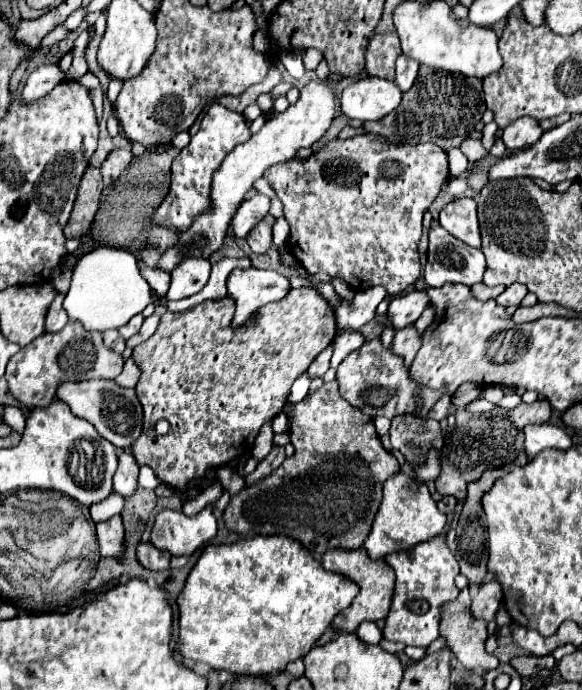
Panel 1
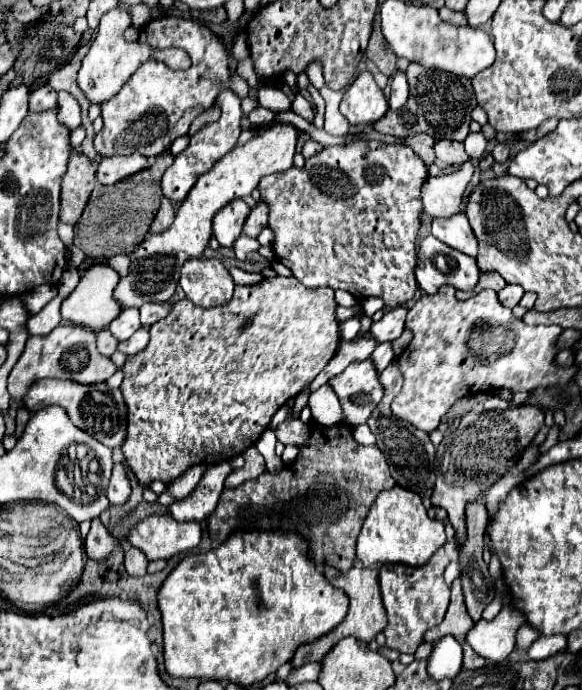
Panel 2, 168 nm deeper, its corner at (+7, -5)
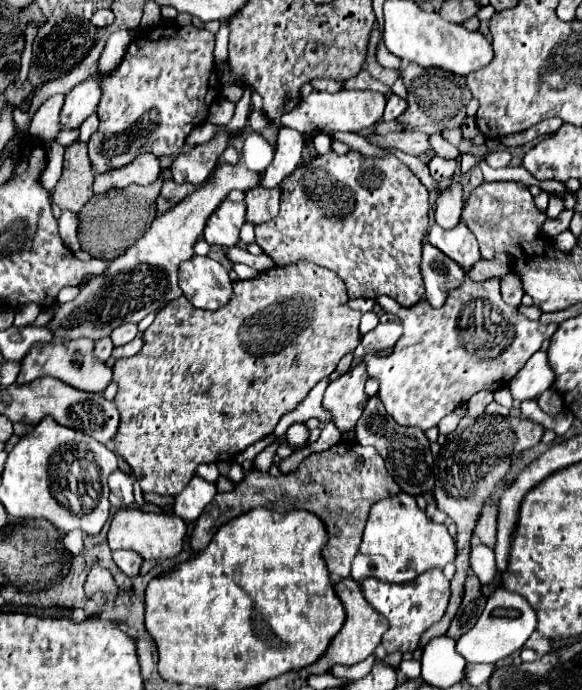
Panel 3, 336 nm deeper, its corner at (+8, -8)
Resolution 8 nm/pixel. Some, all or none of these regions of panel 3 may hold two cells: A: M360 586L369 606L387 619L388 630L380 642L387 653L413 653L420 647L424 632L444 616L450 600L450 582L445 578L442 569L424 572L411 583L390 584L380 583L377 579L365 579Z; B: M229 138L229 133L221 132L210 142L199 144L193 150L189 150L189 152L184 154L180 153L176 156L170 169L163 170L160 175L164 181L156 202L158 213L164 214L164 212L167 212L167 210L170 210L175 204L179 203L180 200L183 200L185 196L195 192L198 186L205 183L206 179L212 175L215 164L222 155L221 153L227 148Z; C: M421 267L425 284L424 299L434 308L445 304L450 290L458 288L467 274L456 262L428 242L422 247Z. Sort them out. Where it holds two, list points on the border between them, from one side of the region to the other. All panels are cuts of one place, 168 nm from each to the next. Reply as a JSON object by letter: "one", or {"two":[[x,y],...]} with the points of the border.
{"A":"one","B":{"two":[[170,169],[172,177],[178,183],[188,182],[198,185]]},"C":"one"}

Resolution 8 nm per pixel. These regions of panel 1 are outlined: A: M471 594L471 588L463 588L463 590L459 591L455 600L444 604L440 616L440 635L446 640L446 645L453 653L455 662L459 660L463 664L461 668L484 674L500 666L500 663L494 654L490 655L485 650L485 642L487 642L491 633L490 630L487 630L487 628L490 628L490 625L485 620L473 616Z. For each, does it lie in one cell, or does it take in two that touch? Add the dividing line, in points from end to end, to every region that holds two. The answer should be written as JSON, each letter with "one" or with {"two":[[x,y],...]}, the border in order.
{"A":"one"}

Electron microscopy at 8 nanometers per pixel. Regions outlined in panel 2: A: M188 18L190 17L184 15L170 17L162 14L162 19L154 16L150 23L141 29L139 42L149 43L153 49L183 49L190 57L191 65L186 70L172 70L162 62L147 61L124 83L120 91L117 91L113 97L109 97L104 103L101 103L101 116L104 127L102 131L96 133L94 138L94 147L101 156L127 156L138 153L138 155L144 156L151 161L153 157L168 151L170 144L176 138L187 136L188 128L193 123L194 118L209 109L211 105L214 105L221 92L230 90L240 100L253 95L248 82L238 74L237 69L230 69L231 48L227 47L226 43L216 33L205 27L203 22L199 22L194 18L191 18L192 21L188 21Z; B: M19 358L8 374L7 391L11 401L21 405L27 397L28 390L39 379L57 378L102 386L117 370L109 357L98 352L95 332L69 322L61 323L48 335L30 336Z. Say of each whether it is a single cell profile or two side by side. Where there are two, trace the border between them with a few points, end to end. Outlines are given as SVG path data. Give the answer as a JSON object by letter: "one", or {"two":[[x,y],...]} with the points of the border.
{"A":"one","B":"one"}

